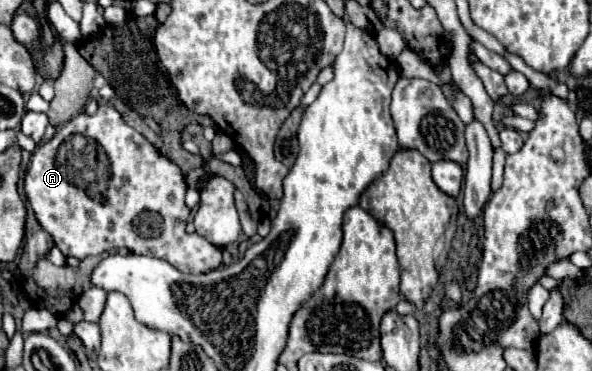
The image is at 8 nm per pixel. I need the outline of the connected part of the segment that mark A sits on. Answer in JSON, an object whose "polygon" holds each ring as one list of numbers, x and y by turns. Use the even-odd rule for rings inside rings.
{"polygon":[[99,106,95,116,81,112,57,134,33,150,25,176,25,194,39,224,53,236,63,256,95,256,113,248,127,248,133,254,145,254,167,260,187,274,203,274,221,266,221,248,199,234,187,234,185,224,191,210,185,206,187,184,177,164,161,156,137,130,127,126,121,114,111,106]]}

